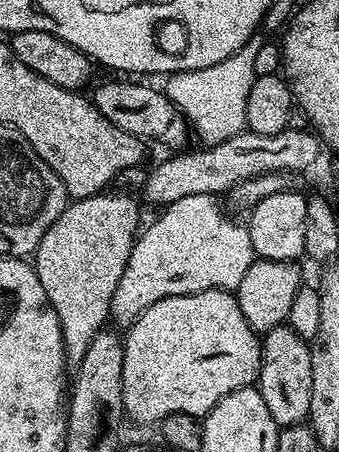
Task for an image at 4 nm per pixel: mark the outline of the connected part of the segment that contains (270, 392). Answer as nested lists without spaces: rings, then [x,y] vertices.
[[[289,324],[278,325],[262,337],[262,363],[258,373],[259,393],[268,404],[273,421],[281,428],[301,424],[308,416],[312,395],[311,346]]]

